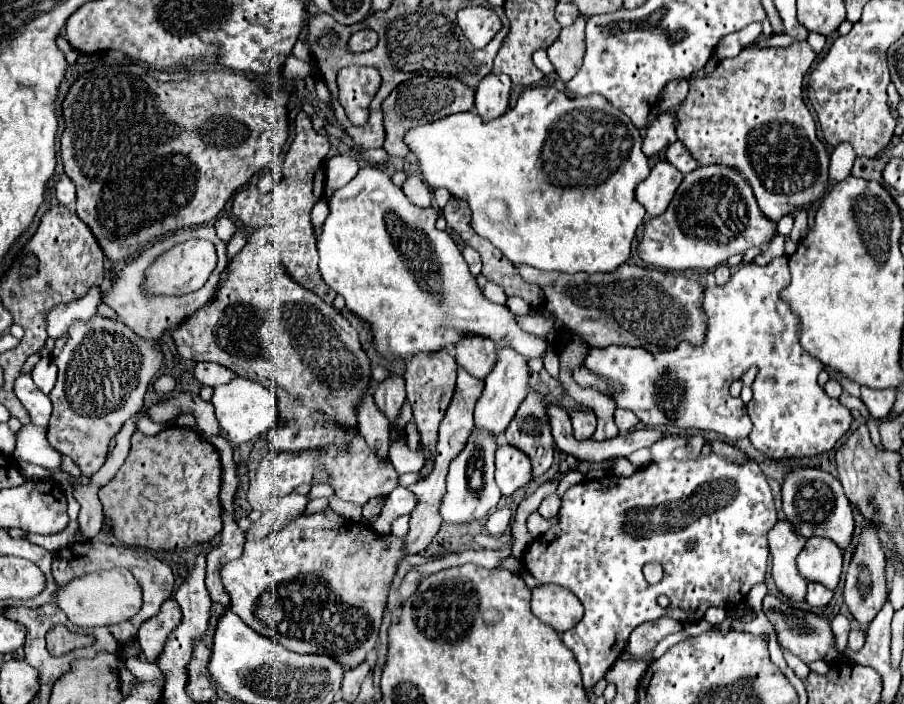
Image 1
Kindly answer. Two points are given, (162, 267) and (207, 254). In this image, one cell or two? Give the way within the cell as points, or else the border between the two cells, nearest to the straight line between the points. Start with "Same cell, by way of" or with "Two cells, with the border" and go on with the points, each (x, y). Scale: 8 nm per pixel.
Same cell, by way of (174, 275), (182, 265)

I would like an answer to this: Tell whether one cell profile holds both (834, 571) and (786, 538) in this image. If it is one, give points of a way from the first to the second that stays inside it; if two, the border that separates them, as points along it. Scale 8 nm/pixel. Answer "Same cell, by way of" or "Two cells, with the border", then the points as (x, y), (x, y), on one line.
Two cells, with the border (807, 540), (806, 544), (804, 545), (804, 548), (802, 549), (802, 552), (799, 554), (799, 557), (796, 561), (800, 575), (807, 582)

